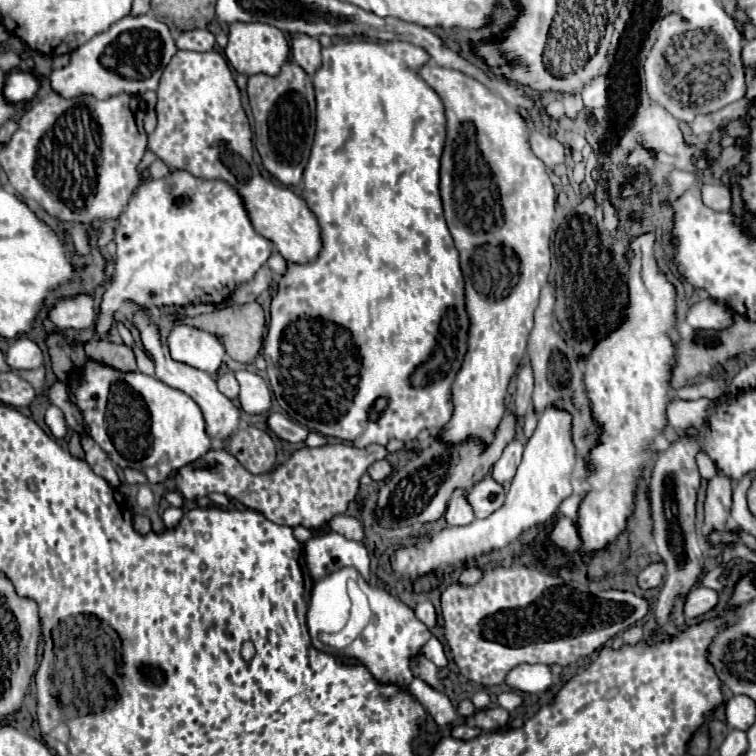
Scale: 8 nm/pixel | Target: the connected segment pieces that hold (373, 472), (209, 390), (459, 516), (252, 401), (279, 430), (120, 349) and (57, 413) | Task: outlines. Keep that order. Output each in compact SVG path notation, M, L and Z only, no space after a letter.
M384 458L384 460L374 462L374 464L368 468L368 474L370 474L374 480L384 480L384 478L388 478L388 476L392 474L392 470L394 470L394 466Z
M126 302L126 312L128 316L132 318L132 322L138 326L140 330L140 336L142 336L142 342L144 342L144 348L146 352L152 356L154 364L156 364L156 378L160 378L164 384L168 384L170 388L176 388L176 390L182 390L184 394L188 394L198 406L200 410L204 412L204 422L206 422L206 434L212 438L212 440L226 440L232 436L232 432L238 428L238 422L240 422L240 408L228 400L218 388L216 388L216 382L212 380L212 376L208 376L206 372L202 370L196 370L196 368L190 368L188 364L180 364L180 362L174 362L170 358L170 352L168 352L168 346L166 342L160 338L158 334L158 328L154 326L154 322L148 318L148 314L140 312L140 306L134 304L134 302Z
M456 490L454 492L444 518L446 518L448 526L466 526L474 520L472 506L466 502L466 490Z
M238 370L236 380L240 384L240 406L248 414L262 414L268 412L272 406L272 394L266 382L250 370Z
M270 414L266 422L268 422L268 428L270 428L278 438L282 438L282 440L286 440L286 442L302 444L302 442L306 440L306 436L308 436L308 430L306 430L306 428L302 428L300 424L292 422L290 418L286 418L286 416L282 416L282 414Z
M92 338L90 342L86 342L86 356L100 360L102 364L112 366L116 370L124 372L138 370L132 348L126 344L114 344L106 338Z
M50 406L50 408L46 410L44 422L46 422L46 426L50 428L50 432L52 432L52 436L54 436L54 438L58 438L58 440L60 440L60 438L64 438L64 436L68 434L66 418L64 418L62 410L60 410L60 408L56 408L56 406Z

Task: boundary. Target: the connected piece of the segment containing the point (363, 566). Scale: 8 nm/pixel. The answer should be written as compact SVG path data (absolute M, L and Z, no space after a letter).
M326 532L310 538L304 546L306 566L314 580L320 580L338 568L352 566L364 580L370 578L370 558L360 542L346 540L336 532Z

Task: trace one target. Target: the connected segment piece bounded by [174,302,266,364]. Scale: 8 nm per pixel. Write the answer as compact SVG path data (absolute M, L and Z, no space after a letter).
M258 302L234 304L234 306L220 308L210 314L200 314L194 318L178 318L178 320L174 320L174 324L188 324L188 326L196 326L200 330L214 334L222 342L222 346L226 348L226 354L242 364L250 364L254 360L254 356L262 348L262 338L264 338L264 328L266 328L264 310Z

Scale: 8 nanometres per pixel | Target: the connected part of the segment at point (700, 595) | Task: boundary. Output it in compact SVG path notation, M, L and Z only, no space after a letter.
M696 586L694 590L690 590L690 596L686 596L686 604L684 604L684 616L688 618L698 618L702 614L706 614L708 610L712 610L718 602L718 594L710 588L704 586Z

